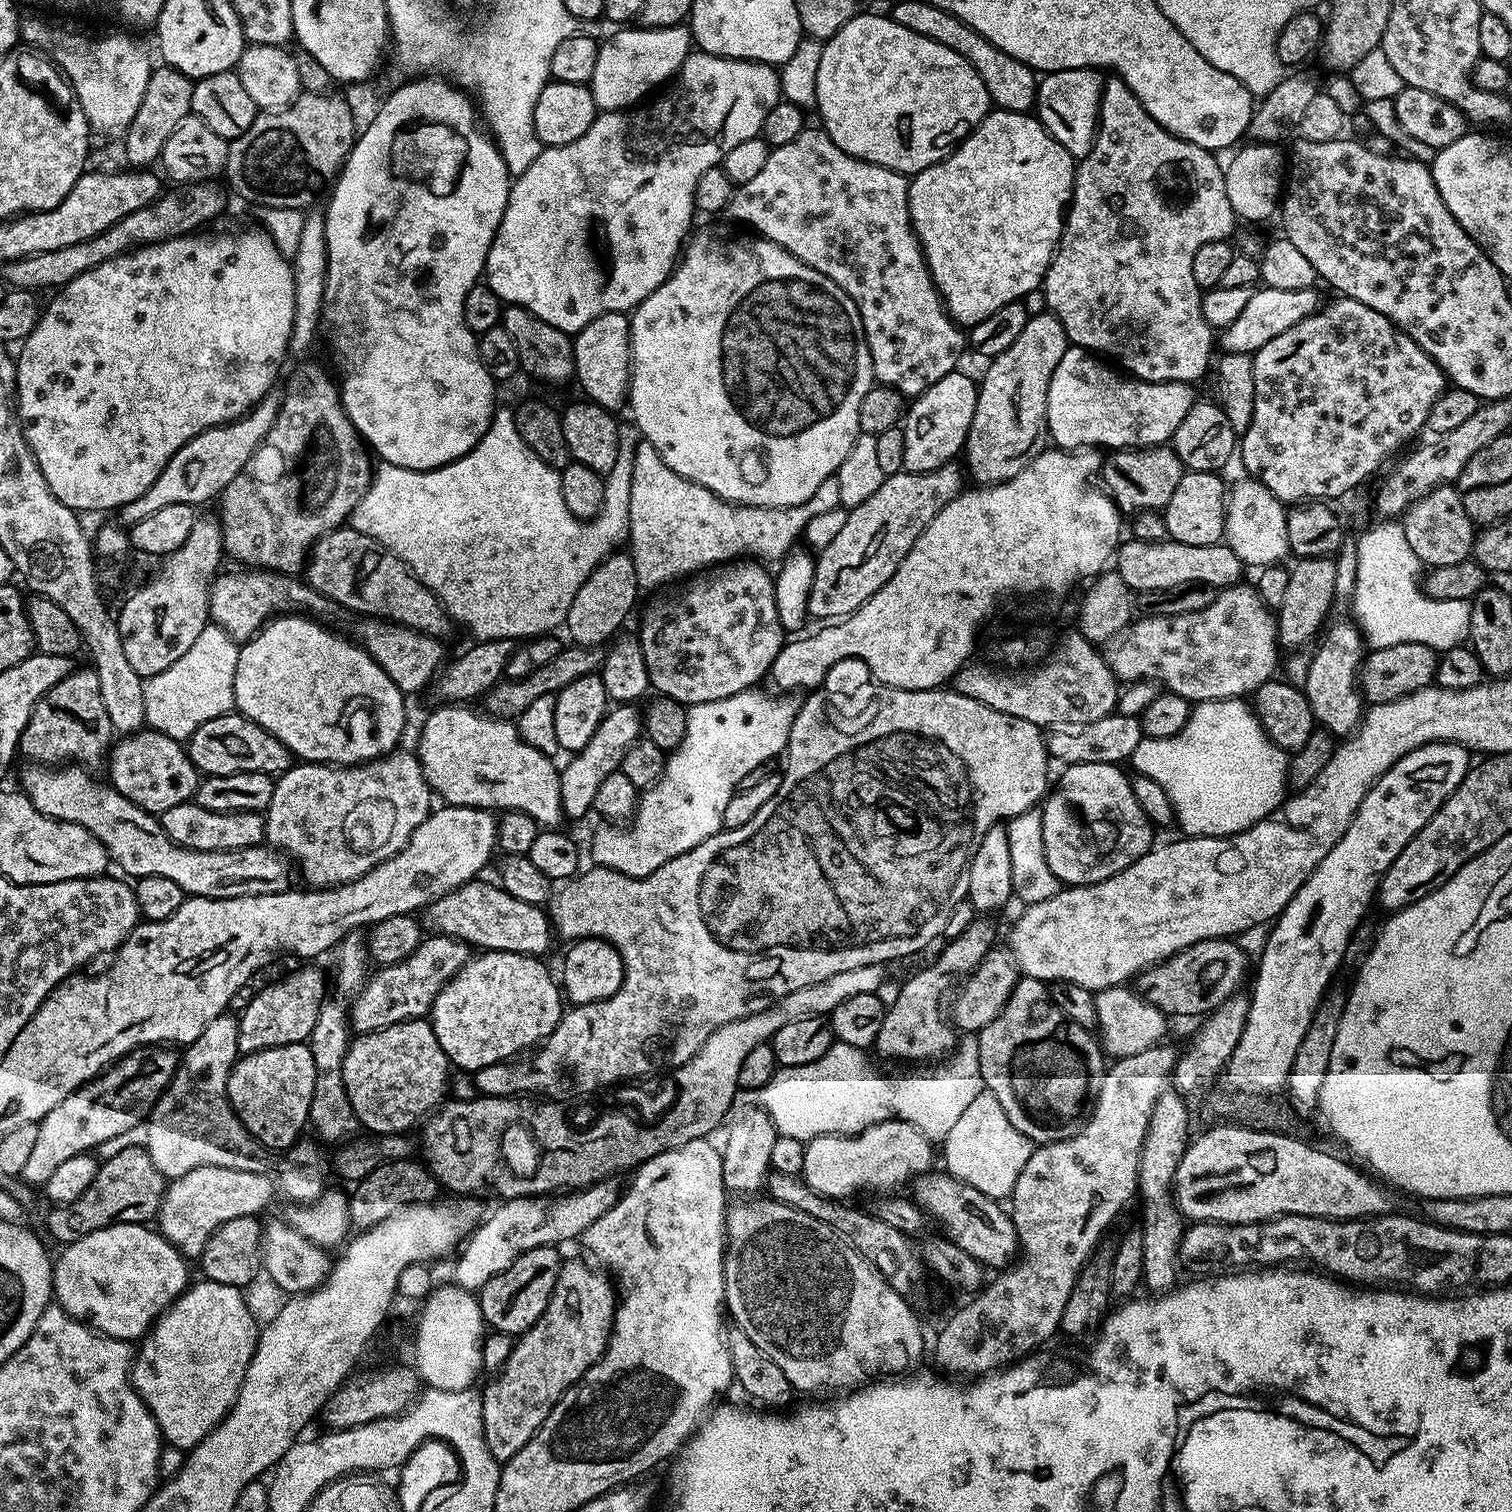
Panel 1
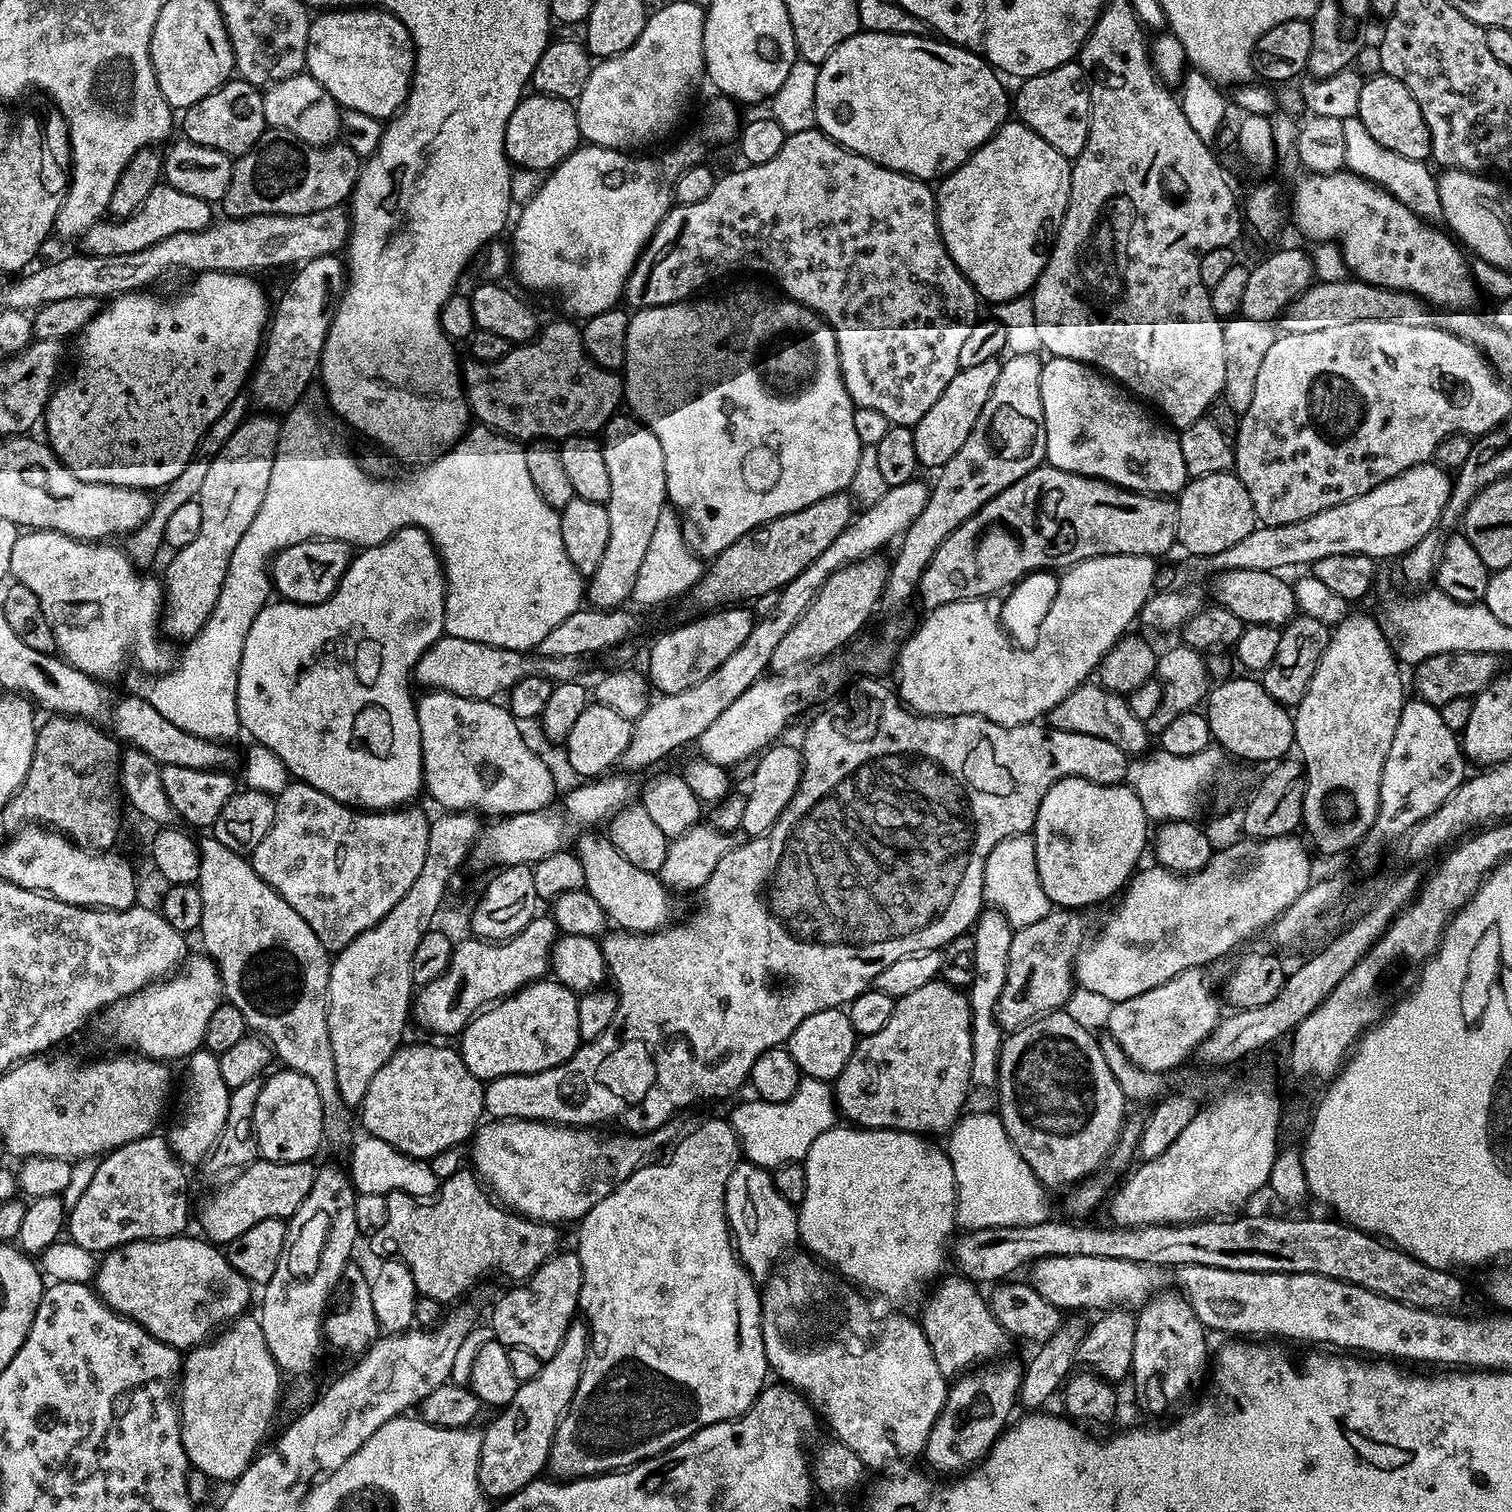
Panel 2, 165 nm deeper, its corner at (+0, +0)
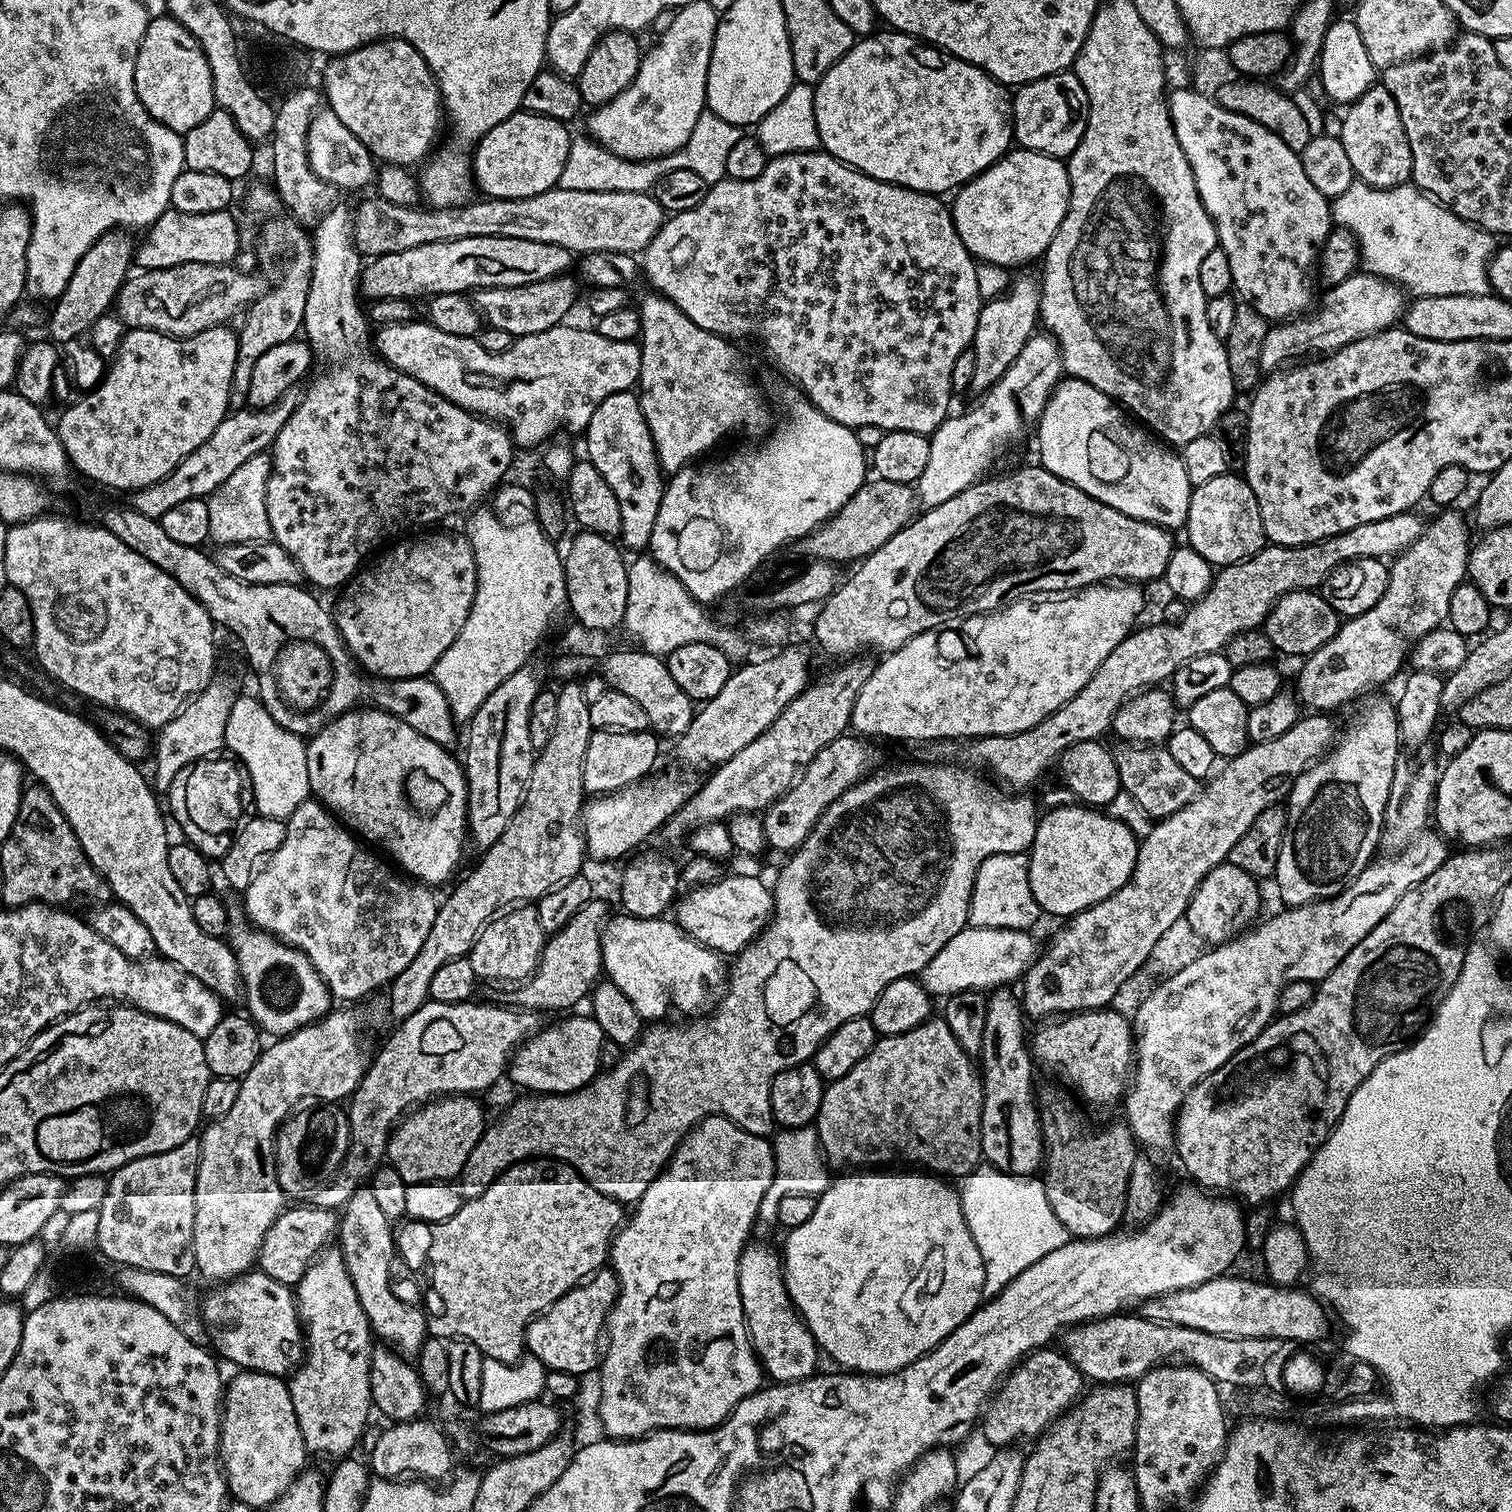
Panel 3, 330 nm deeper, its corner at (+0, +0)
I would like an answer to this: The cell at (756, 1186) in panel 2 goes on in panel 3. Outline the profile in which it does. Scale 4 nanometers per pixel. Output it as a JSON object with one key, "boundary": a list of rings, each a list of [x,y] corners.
{"boundary":[[[749,1242],[744,1245],[738,1262],[738,1294],[742,1298],[748,1337],[763,1375],[777,1384],[798,1382],[817,1375],[816,1359],[821,1359],[822,1353],[786,1290],[781,1253],[777,1249],[775,1252],[768,1244]]]}

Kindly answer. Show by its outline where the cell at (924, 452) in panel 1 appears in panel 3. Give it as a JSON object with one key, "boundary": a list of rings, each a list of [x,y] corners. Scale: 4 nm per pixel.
{"boundary":[[[1016,276],[1000,296],[987,301],[981,307],[978,314],[978,326],[974,330],[974,338],[972,339],[972,349],[976,355],[971,387],[973,393],[979,394],[985,392],[990,386],[994,386],[994,382],[998,382],[998,378],[1002,378],[1002,374],[1014,364],[1014,358],[1018,358],[1018,354],[1022,354],[1022,346],[1026,346],[1028,339],[1037,331],[1039,315],[1040,280],[1032,276],[1020,276],[1018,278]]]}

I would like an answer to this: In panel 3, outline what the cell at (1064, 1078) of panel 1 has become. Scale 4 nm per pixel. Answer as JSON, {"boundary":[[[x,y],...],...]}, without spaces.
{"boundary":[[[1063,1087],[1060,1088],[1044,1088],[1038,1092],[1040,1129],[1044,1131],[1044,1143],[1050,1149],[1046,1156],[1048,1176],[1044,1180],[1044,1193],[1050,1202],[1050,1210],[1058,1214],[1058,1222],[1066,1226],[1069,1237],[1095,1240],[1097,1236],[1109,1236],[1119,1229],[1116,1227],[1121,1227],[1130,1170],[1138,1155],[1138,1145],[1132,1139],[1132,1131],[1124,1122],[1092,1133],[1091,1126],[1084,1124],[1084,1116],[1076,1109],[1075,1102],[1063,1092]]]}

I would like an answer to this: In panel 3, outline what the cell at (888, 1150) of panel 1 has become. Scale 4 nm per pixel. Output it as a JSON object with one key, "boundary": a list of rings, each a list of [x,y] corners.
{"boundary":[[[852,1170],[847,1174],[831,1181],[826,1191],[821,1193],[816,1202],[814,1214],[802,1222],[802,1226],[791,1229],[784,1240],[782,1247],[782,1263],[784,1266],[784,1281],[786,1290],[790,1294],[792,1304],[796,1312],[803,1320],[804,1325],[810,1330],[810,1334],[816,1339],[816,1346],[825,1357],[833,1360],[833,1365],[850,1372],[859,1372],[870,1376],[884,1376],[887,1372],[897,1372],[910,1362],[925,1356],[930,1350],[934,1350],[970,1314],[974,1314],[985,1299],[984,1259],[966,1226],[964,1211],[960,1205],[960,1193],[954,1187],[951,1188],[947,1179],[935,1174],[925,1174],[920,1170],[904,1170],[908,1172],[888,1172],[892,1170]]]}

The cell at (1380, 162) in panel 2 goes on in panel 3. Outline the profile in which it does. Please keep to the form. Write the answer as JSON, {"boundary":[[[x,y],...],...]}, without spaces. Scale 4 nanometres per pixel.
{"boundary":[[[1354,182],[1331,205],[1333,225],[1350,230],[1358,242],[1363,271],[1399,284],[1413,297],[1487,296],[1492,292],[1488,263],[1498,247],[1492,233],[1458,218],[1415,184],[1371,188]]]}

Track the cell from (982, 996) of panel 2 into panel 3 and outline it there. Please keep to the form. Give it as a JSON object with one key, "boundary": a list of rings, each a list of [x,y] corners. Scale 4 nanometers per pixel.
{"boundary":[[[1000,986],[995,989],[987,997],[987,1008],[985,1010],[985,1026],[982,1031],[982,1044],[980,1048],[980,1052],[978,1055],[978,1071],[980,1073],[980,1081],[982,1082],[982,1086],[984,1087],[984,1093],[982,1094],[982,1118],[980,1119],[980,1154],[981,1157],[991,1167],[997,1168],[998,1170],[1002,1170],[1003,1172],[1008,1172],[1012,1176],[1026,1176],[1029,1178],[1035,1177],[1037,1175],[1036,1172],[1041,1171],[1042,1165],[1046,1160],[1046,1145],[1044,1143],[1044,1131],[1040,1129],[1040,1110],[1038,1107],[1038,1096],[1034,1091],[1032,1092],[1032,1068],[1034,1069],[1034,1061],[1032,1059],[1032,1054],[1030,1051],[1029,1041],[1026,1039],[1026,1032],[1024,1036],[1024,1020],[1026,1021],[1025,1013],[1022,1011],[1022,1004],[1019,999],[1016,1000],[1012,997],[1013,989],[1008,986]]]}

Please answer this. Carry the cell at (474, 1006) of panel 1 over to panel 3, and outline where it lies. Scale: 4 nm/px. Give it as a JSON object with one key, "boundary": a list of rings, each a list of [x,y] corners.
{"boundary":[[[588,1014],[572,1016],[569,1020],[560,1020],[549,1028],[548,1025],[541,1027],[536,1035],[528,1037],[523,1045],[512,1053],[512,1059],[506,1069],[507,1079],[512,1079],[518,1087],[524,1088],[520,1090],[527,1090],[532,1094],[561,1096],[567,1092],[576,1092],[579,1088],[585,1088],[601,1071],[599,1054],[605,1041],[602,1026],[598,1026],[598,1022]]]}

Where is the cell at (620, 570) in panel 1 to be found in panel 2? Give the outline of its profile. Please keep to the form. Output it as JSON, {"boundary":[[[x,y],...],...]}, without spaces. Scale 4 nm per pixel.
{"boundary":[[[617,414],[604,425],[602,447],[606,470],[610,474],[610,498],[607,502],[610,514],[610,542],[606,542],[606,554],[602,554],[601,565],[587,581],[586,600],[594,608],[619,608],[632,600],[634,581],[638,579],[638,570],[646,559],[650,537],[658,526],[658,514],[666,511],[666,458],[662,458],[662,445],[658,443],[658,438],[654,438],[652,431],[631,414]]]}

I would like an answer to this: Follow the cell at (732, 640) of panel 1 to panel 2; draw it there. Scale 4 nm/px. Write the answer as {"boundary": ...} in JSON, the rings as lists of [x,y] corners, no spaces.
{"boundary":[[[724,606],[662,633],[648,652],[646,675],[653,689],[660,694],[678,694],[678,690],[687,690],[694,682],[702,682],[702,678],[714,674],[714,670],[750,638],[754,616],[744,608],[747,607]]]}

